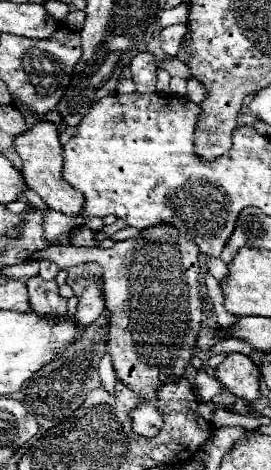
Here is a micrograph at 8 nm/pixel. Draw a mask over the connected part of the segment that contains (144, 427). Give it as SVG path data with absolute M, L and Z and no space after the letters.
M158 223L142 229L138 237L118 241L112 249L48 245L28 257L32 261L50 259L60 269L92 261L102 265L104 301L110 313L108 353L112 355L116 377L142 397L140 407L132 411L132 425L144 437L154 437L162 427L162 415L156 409L156 389L166 381L182 377L192 359L192 347L202 321L198 253L198 245L184 239L174 225Z

